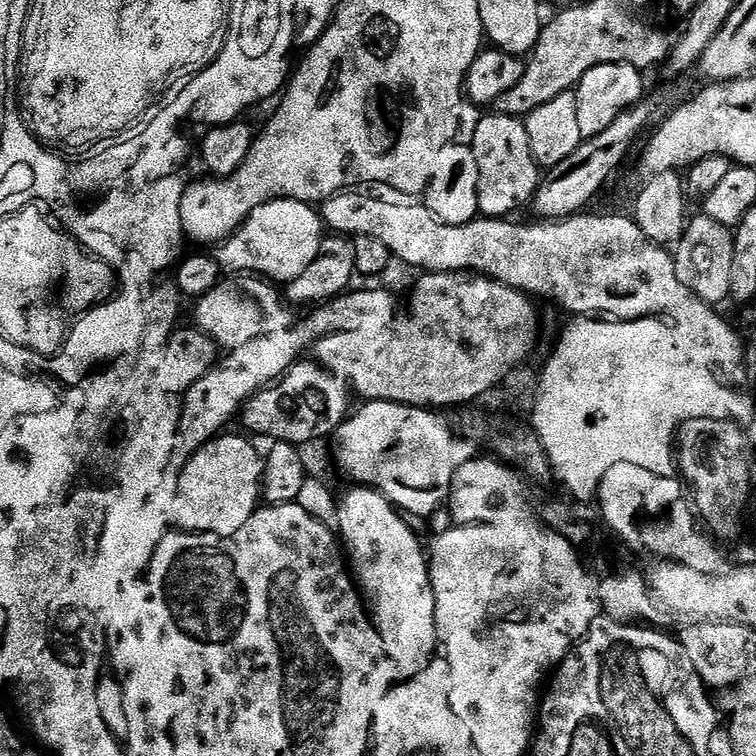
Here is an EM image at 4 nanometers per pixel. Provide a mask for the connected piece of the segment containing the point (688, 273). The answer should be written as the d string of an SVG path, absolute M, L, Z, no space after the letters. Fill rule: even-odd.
M703 214L693 215L684 230L684 236L675 245L674 257L677 276L698 298L705 303L720 306L725 299L729 299L730 266L734 262L733 233L718 222Z

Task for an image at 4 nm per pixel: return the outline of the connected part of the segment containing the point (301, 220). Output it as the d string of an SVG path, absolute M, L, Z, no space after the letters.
M271 200L245 216L243 224L236 229L230 240L230 244L236 247L232 252L232 260L238 267L245 268L245 273L259 274L272 282L279 282L280 279L287 282L298 278L298 274L302 274L306 266L310 266L318 258L320 246L325 239L326 225L321 213L313 205L304 204L301 200Z

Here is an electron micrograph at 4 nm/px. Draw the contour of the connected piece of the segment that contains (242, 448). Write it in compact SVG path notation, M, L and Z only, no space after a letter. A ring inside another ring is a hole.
M219 435L191 455L178 475L176 494L169 501L171 521L183 531L230 537L256 512L262 496L264 458L240 436Z

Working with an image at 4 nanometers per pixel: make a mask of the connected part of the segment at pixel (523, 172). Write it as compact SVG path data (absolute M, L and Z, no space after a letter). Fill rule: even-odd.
M486 114L486 122L482 126L474 126L478 129L478 136L470 136L470 147L477 153L478 162L478 206L479 215L484 218L508 218L513 215L512 206L518 202L527 205L535 197L537 188L540 187L542 179L542 168L537 163L535 155L531 150L530 135L527 134L527 126L523 119L515 116L501 116L499 114ZM512 168L518 172L516 178L516 190L512 190Z

